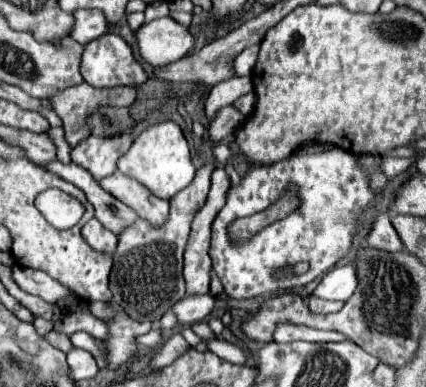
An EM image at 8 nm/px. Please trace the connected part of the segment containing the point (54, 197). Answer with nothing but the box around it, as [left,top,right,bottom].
[35,190,83,230]

